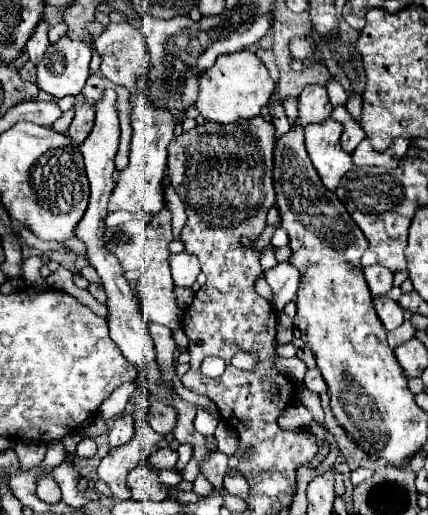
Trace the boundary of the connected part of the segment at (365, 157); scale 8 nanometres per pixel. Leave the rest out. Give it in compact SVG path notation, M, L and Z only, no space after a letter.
M365 139L365 141L361 141L359 143L359 147L357 147L357 151L353 151L353 163L357 165L357 167L363 167L363 165L369 165L369 167L387 167L387 169L393 169L393 167L397 167L397 163L399 163L399 157L395 155L395 157L389 157L393 151L387 151L387 153L379 153L379 151L375 151L373 147L371 147L371 143L369 143L369 139Z

